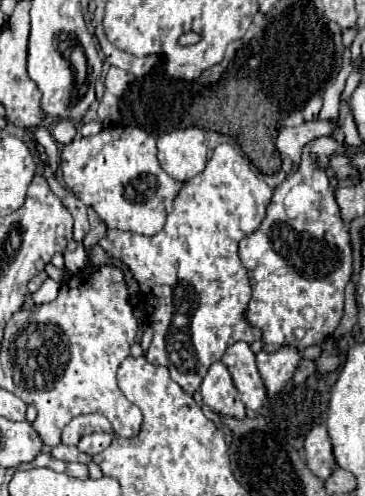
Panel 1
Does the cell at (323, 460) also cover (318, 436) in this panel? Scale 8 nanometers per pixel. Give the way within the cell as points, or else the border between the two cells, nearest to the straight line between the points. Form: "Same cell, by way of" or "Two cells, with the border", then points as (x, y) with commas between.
Same cell, by way of (323, 448)

